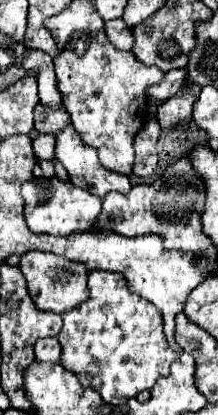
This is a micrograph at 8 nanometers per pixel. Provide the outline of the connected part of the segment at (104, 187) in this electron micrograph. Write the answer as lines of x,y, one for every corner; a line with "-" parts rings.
73,126
61,130
59,134
55,134
55,138
55,158
65,166
71,184
99,198
103,198
111,190
119,194
127,194
131,190
129,178
101,166
95,148
83,144
79,134
75,134

